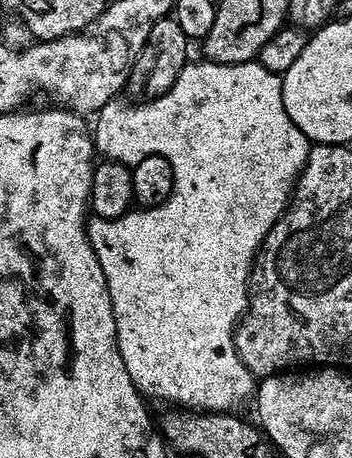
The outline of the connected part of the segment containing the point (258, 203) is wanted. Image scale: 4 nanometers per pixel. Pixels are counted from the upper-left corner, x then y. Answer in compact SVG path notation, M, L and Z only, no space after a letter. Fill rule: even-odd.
M199 58L196 64L187 62L177 80L169 90L160 96L150 97L146 102L132 102L127 98L116 98L97 113L93 120L93 139L95 151L105 160L122 160L134 162L150 156L163 156L171 163L173 170L173 190L165 202L150 206L135 206L124 216L114 220L106 220L91 214L87 218L87 237L97 253L106 253L111 244L111 231L115 228L115 256L100 255L101 270L105 270L105 282L109 286L109 298L113 306L112 318L115 320L117 346L121 350L121 362L125 362L125 370L129 370L129 378L133 378L135 388L144 397L152 396L155 400L167 404L163 406L178 406L183 410L197 412L229 412L234 413L239 407L256 395L257 378L241 362L235 345L235 328L239 319L247 311L247 298L251 283L251 268L255 265L255 256L263 244L263 239L269 234L271 227L281 218L291 202L291 194L307 161L309 141L301 130L289 118L283 101L283 78L275 72L270 72L258 62L237 65L221 65L206 58Z

